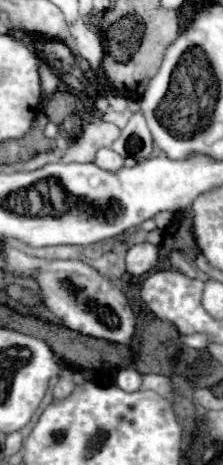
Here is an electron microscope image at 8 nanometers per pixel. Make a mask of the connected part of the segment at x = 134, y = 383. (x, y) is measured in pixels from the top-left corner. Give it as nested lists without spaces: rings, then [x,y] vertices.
[[[122,367],[118,371],[118,377],[116,377],[116,383],[124,389],[124,391],[138,391],[140,389],[140,383],[142,383],[142,375],[132,369],[132,367]]]

